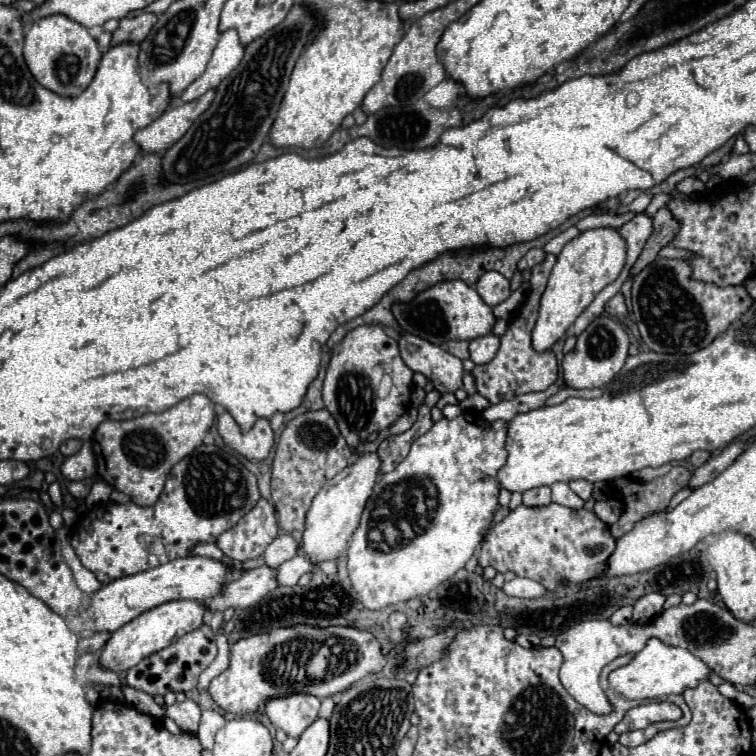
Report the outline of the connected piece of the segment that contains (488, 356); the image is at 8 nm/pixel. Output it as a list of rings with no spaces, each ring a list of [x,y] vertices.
[[[494,334],[474,338],[470,342],[470,358],[474,360],[474,364],[486,364],[496,356],[498,346],[500,346],[500,338]]]

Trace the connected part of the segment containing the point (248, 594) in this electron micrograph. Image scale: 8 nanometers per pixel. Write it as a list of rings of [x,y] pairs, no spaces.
[[[260,566],[250,572],[244,572],[238,580],[224,582],[220,594],[216,594],[204,604],[208,612],[224,612],[226,608],[248,608],[256,604],[256,600],[262,600],[276,586],[276,570]]]

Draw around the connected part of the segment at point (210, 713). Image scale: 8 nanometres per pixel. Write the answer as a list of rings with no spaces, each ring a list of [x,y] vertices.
[[[206,710],[206,712],[202,712],[200,728],[198,728],[198,732],[196,732],[202,748],[208,748],[208,750],[210,750],[210,748],[214,746],[214,736],[216,736],[216,732],[218,732],[224,724],[226,724],[226,720],[224,720],[224,716],[222,716],[220,712],[216,712],[216,710]]]

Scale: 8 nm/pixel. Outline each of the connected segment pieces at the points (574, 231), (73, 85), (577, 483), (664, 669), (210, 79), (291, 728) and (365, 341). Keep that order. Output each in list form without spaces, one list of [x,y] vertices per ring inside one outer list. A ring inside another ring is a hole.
[[[570,226],[568,230],[564,230],[562,234],[558,234],[558,236],[554,236],[554,238],[552,238],[552,240],[544,246],[544,252],[558,256],[558,254],[562,252],[562,248],[564,248],[572,238],[576,238],[578,234],[580,234],[580,230],[578,230],[576,226]]]
[[[62,14],[36,20],[28,28],[28,34],[24,40],[24,60],[32,76],[36,78],[36,82],[66,98],[78,96],[88,88],[88,84],[96,74],[100,58],[102,54],[98,50],[98,44],[88,34],[88,30]]]
[[[574,480],[570,482],[570,488],[582,498],[582,500],[590,500],[592,498],[592,484],[586,480]]]
[[[650,638],[646,646],[626,666],[620,666],[614,672],[610,672],[608,684],[616,694],[628,700],[654,700],[670,694],[682,694],[684,688],[694,688],[700,680],[708,678],[708,674],[710,668],[692,652],[664,644],[658,638]]]
[[[228,30],[220,36],[218,46],[214,48],[214,54],[200,78],[196,78],[180,96],[182,102],[192,102],[196,96],[202,96],[204,92],[216,88],[242,60],[244,46],[238,40],[236,30]]]
[[[290,694],[268,700],[266,716],[276,728],[284,730],[292,738],[298,738],[318,718],[318,708],[320,698],[310,694]]]
[[[358,326],[332,350],[322,400],[352,450],[356,450],[360,442],[366,442],[370,434],[390,428],[408,410],[414,386],[412,374],[414,372],[400,358],[398,342],[388,338],[382,326]]]

